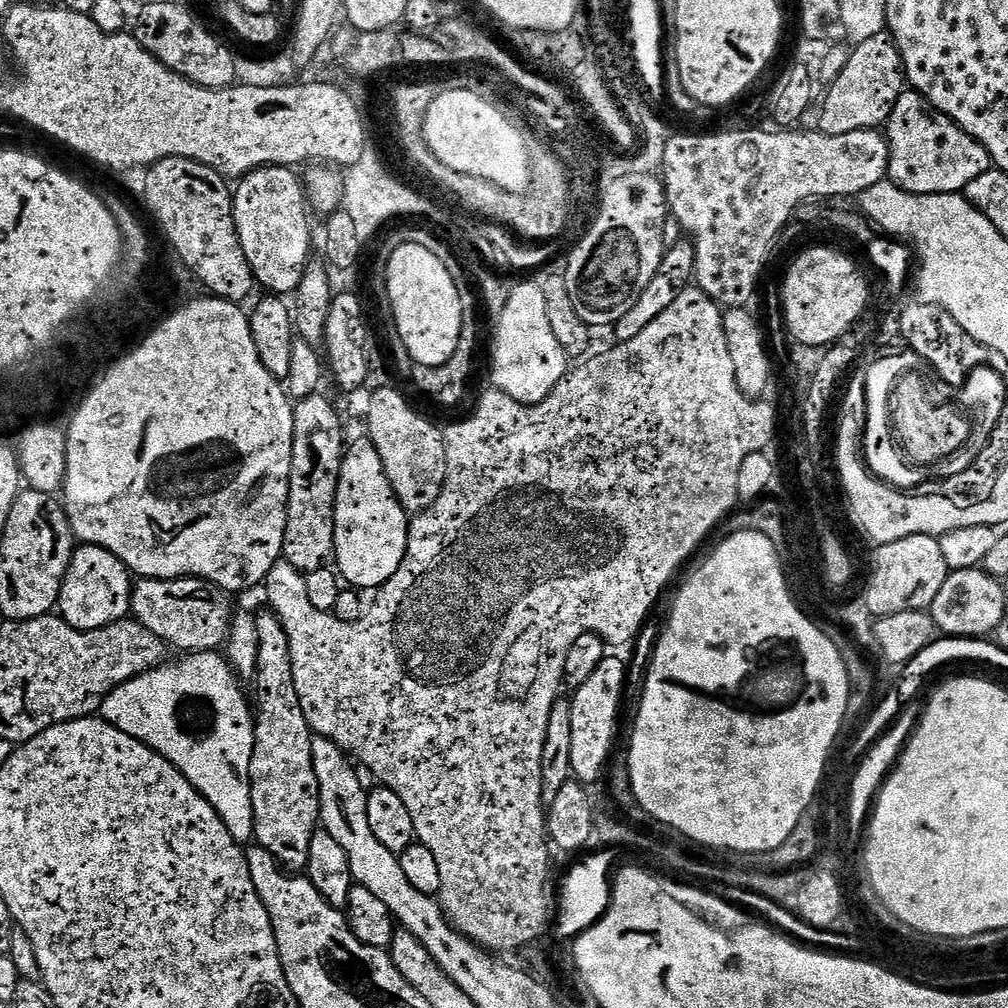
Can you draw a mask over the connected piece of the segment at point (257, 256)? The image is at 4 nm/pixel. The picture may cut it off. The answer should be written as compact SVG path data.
M268 165L256 168L247 176L239 179L233 191L232 209L234 210L235 229L246 253L246 260L254 270L257 283L265 291L278 296L295 293L301 284L305 270L310 263L310 209L307 204L307 193L304 191L301 177L296 176L291 167L285 165Z

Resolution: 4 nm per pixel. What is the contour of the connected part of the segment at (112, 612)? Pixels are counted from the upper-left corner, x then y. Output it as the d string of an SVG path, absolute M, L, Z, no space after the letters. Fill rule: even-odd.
M80 544L62 582L58 612L70 626L83 632L98 630L125 619L132 611L133 573L113 552L93 544Z

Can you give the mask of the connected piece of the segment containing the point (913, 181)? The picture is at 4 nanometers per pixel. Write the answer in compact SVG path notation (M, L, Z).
M906 90L894 102L894 110L886 125L888 138L887 179L902 190L916 196L963 193L974 178L993 167L990 154L966 130L962 130L946 114L933 110L922 94Z

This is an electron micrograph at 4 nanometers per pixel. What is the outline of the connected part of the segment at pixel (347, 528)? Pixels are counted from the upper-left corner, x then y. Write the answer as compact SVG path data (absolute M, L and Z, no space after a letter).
M361 438L347 445L344 461L340 467L338 490L336 491L336 510L334 512L334 546L336 554L334 567L343 583L356 590L372 588L378 590L402 566L402 558L408 545L409 513L398 502L386 474L382 470L382 458L374 450L371 440Z

